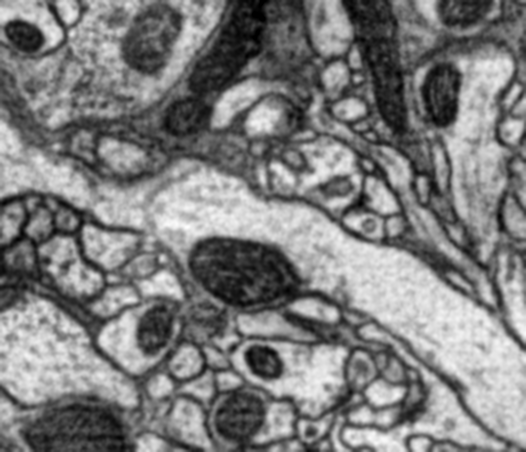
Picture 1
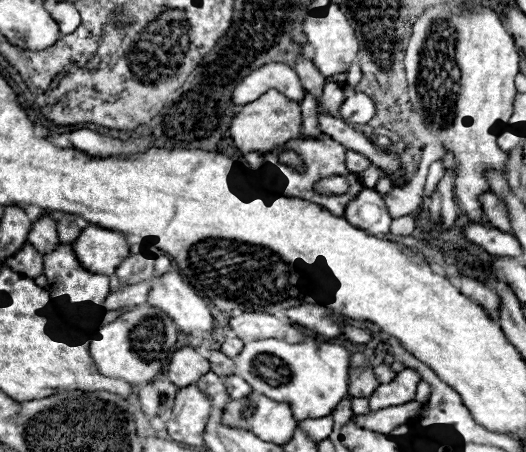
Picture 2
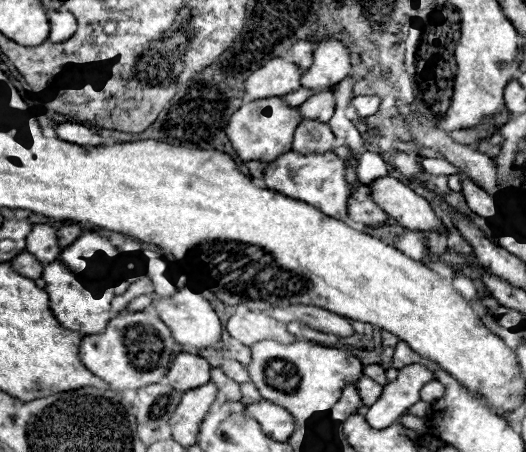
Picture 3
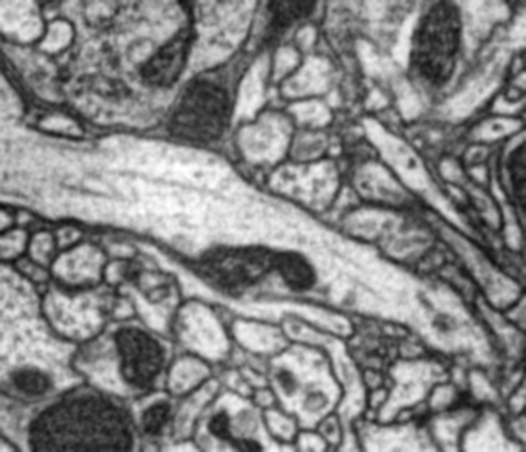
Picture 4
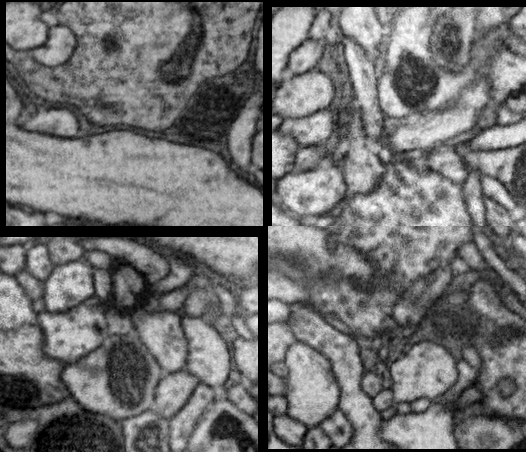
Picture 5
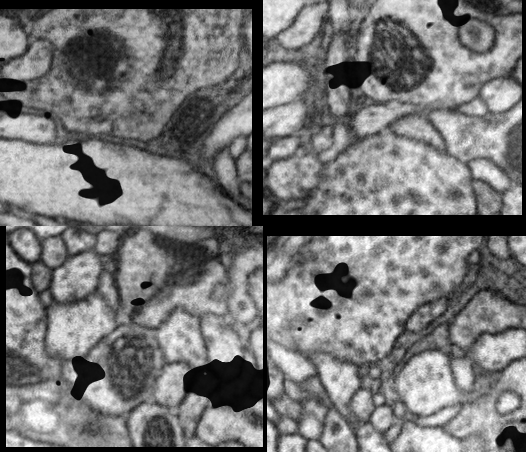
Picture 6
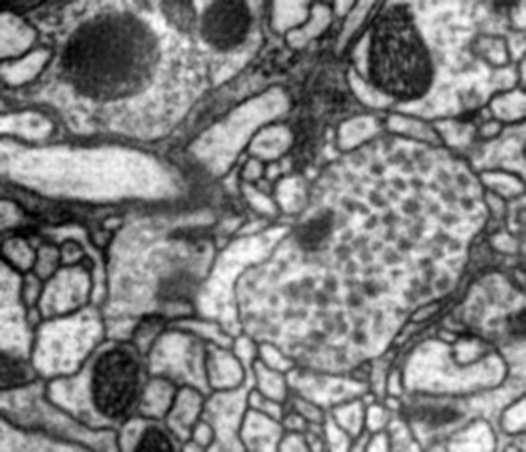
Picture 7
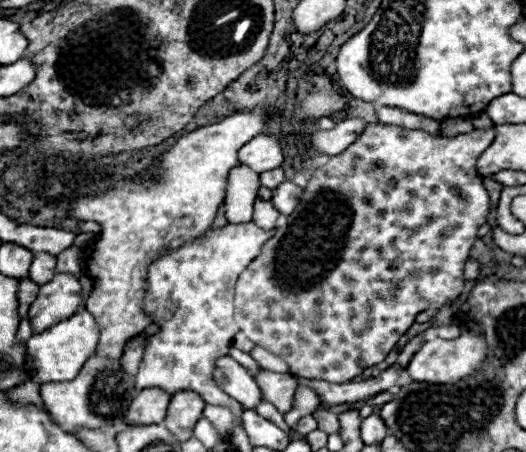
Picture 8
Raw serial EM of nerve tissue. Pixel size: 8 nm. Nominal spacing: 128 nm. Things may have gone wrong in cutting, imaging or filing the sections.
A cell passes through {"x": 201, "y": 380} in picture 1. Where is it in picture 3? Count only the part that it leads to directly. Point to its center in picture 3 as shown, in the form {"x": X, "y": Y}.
{"x": 229, "y": 389}

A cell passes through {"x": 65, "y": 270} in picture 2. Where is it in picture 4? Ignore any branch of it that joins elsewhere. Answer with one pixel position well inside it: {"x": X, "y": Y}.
{"x": 77, "y": 314}

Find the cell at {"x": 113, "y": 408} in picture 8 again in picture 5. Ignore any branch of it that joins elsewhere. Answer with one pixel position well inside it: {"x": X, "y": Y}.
{"x": 120, "y": 379}

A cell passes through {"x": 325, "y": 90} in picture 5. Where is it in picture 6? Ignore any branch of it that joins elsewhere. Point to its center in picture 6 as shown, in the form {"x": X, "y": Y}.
{"x": 277, "y": 84}

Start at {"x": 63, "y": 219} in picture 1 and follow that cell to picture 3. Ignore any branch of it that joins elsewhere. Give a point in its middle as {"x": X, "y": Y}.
{"x": 68, "y": 233}

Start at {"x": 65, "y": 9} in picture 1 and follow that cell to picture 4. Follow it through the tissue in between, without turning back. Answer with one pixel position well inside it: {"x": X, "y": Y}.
{"x": 59, "y": 36}

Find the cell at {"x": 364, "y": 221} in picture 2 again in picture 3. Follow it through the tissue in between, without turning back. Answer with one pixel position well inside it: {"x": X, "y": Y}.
{"x": 362, "y": 209}

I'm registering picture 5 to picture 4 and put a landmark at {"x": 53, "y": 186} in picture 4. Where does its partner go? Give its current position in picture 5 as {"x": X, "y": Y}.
{"x": 59, "y": 188}

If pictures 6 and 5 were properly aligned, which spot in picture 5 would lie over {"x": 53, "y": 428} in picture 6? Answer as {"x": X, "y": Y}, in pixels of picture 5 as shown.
{"x": 41, "y": 445}

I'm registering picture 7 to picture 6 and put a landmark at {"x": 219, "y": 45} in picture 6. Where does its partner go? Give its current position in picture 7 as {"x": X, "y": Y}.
{"x": 231, "y": 37}

